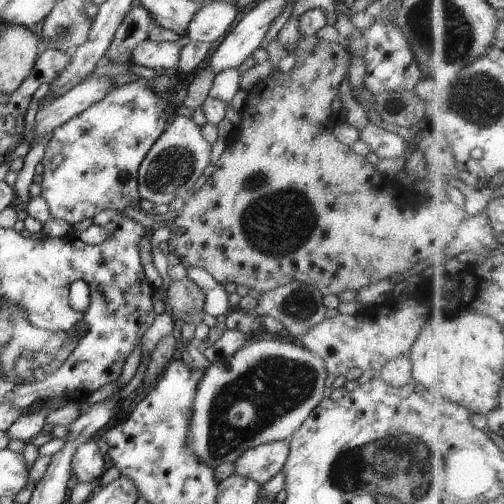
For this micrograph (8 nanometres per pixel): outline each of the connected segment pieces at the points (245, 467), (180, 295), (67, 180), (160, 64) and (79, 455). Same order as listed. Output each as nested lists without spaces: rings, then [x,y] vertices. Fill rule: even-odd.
[[[289,439],[262,443],[240,454],[234,473],[255,480],[261,486],[282,471],[290,450]]]
[[[189,276],[181,280],[172,280],[168,287],[167,309],[169,313],[185,323],[193,324],[195,327],[200,324],[205,317],[205,292]]]
[[[139,77],[123,86],[115,85],[102,100],[53,130],[41,161],[44,171],[40,185],[51,216],[73,225],[86,218],[94,219],[106,209],[140,209],[140,163],[172,119],[168,102],[154,94],[148,82]]]
[[[187,35],[181,36],[176,42],[156,42],[148,38],[132,48],[129,63],[154,68],[154,70],[175,69],[180,58],[180,50],[190,41]]]
[[[90,439],[78,446],[78,450],[74,452],[71,466],[78,483],[88,484],[88,482],[94,482],[94,480],[98,480],[100,483],[110,464],[100,453],[97,441]]]

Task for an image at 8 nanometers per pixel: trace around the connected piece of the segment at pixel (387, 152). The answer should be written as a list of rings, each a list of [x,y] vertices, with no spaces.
[[[370,122],[368,126],[360,131],[360,140],[364,140],[371,152],[374,152],[379,158],[400,158],[405,150],[412,147],[412,144],[406,142],[402,137],[386,131]]]

